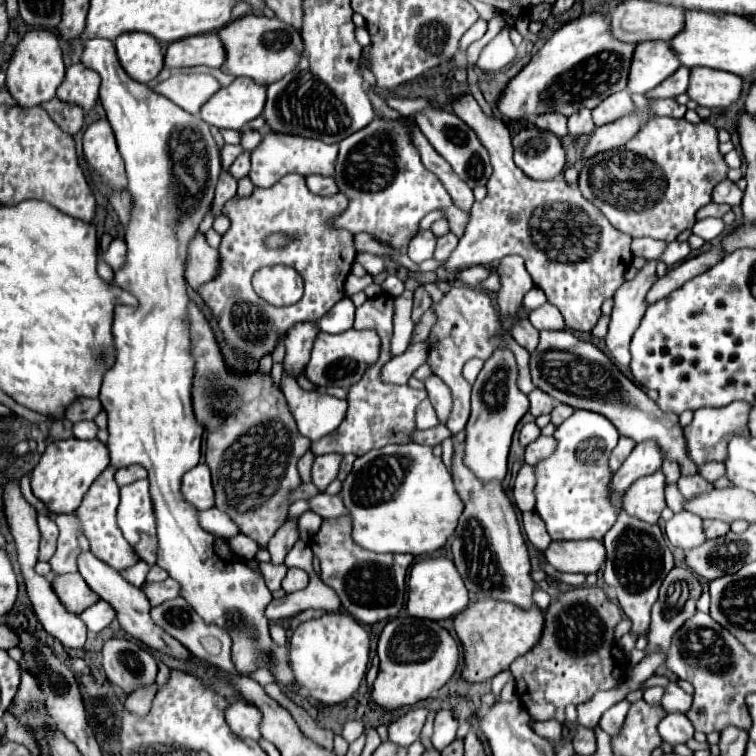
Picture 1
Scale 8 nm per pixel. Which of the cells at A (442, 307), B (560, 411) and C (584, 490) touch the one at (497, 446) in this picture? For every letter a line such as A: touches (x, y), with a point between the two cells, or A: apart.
A: touches (514, 361)
B: apart
C: apart

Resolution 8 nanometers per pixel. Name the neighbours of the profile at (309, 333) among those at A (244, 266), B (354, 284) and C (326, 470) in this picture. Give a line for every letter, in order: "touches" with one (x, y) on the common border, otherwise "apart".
A: touches (295, 325)
B: apart
C: apart

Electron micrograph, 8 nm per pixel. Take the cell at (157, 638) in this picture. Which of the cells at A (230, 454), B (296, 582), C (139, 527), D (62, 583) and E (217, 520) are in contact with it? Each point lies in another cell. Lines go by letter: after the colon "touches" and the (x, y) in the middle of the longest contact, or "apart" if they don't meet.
A: apart
B: apart
C: apart
D: touches (88, 585)
E: apart

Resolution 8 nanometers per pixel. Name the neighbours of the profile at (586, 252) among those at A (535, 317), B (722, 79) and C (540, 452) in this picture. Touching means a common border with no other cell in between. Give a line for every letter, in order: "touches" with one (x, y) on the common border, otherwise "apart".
A: touches (559, 312)
B: apart
C: apart

